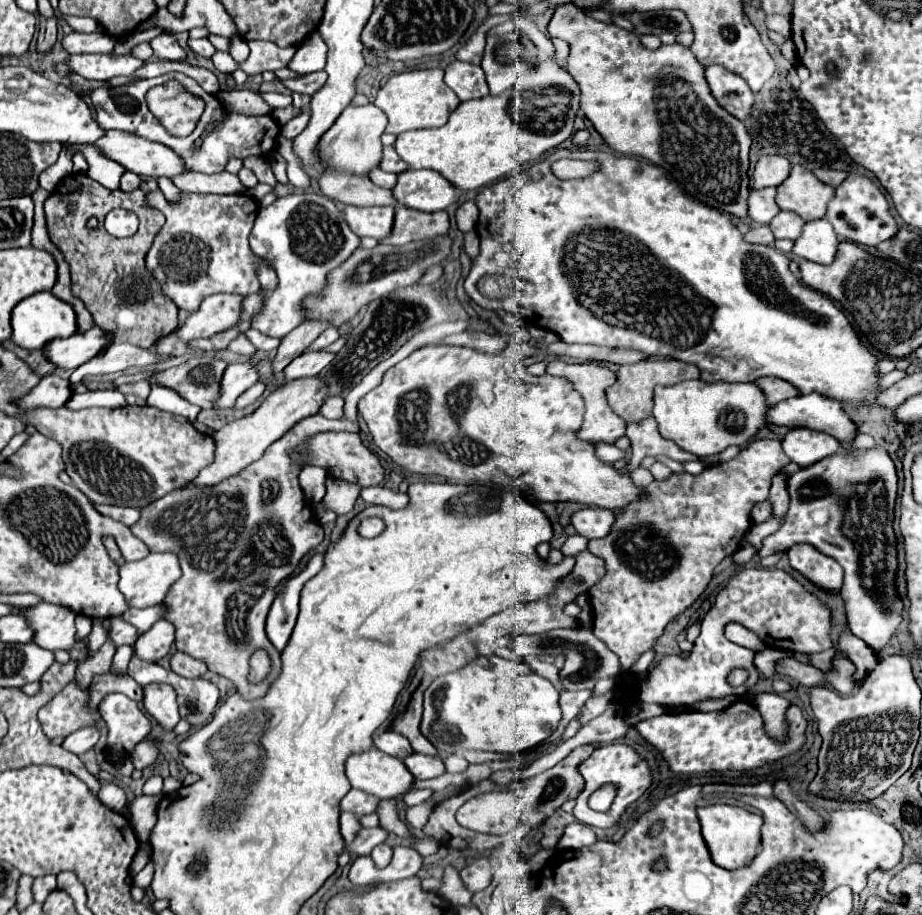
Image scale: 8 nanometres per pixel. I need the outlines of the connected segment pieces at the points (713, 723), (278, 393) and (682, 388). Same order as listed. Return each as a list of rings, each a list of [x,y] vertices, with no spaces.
[[[737,700],[723,712],[665,712],[661,716],[637,724],[641,736],[663,752],[673,772],[725,772],[725,770],[753,770],[767,762],[777,762],[801,748],[805,742],[807,720],[799,708],[789,708],[787,714],[787,740],[779,744],[765,728],[759,710],[745,700]]]
[[[307,376],[307,378],[285,382],[275,392],[271,392],[253,414],[233,420],[213,434],[213,440],[217,446],[215,460],[207,468],[203,468],[191,484],[213,486],[231,476],[237,476],[243,468],[247,468],[249,464],[259,460],[259,456],[265,452],[265,448],[269,444],[273,444],[275,440],[279,440],[293,424],[297,424],[299,420],[303,420],[307,416],[317,414],[325,398],[327,398],[327,384],[319,376]]]
[[[685,380],[655,388],[653,416],[663,438],[673,440],[695,456],[713,456],[727,446],[745,446],[767,426],[767,396],[755,382],[703,382]]]

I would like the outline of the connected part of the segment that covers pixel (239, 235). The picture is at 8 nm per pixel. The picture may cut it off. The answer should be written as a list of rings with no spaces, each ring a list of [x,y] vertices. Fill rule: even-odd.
[[[155,190],[147,194],[147,202],[167,218],[145,256],[147,268],[177,308],[195,312],[215,292],[239,292],[247,296],[261,290],[257,268],[269,262],[255,256],[249,248],[249,232],[259,212],[255,198],[249,194],[219,196],[181,192],[177,202],[169,202],[161,190]]]

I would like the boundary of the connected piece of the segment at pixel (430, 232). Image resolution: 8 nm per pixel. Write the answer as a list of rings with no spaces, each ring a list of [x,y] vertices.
[[[407,206],[395,208],[395,228],[393,234],[387,240],[381,240],[385,244],[403,246],[411,240],[423,240],[423,238],[435,238],[439,234],[445,234],[449,230],[449,216],[445,210],[439,212],[421,212]]]

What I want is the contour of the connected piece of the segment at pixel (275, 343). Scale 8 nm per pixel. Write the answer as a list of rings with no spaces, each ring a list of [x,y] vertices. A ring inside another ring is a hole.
[[[253,328],[249,329],[249,332],[245,332],[245,336],[247,336],[247,338],[249,338],[251,342],[253,342],[253,345],[257,350],[275,350],[280,344],[280,339],[262,334],[261,332]]]

